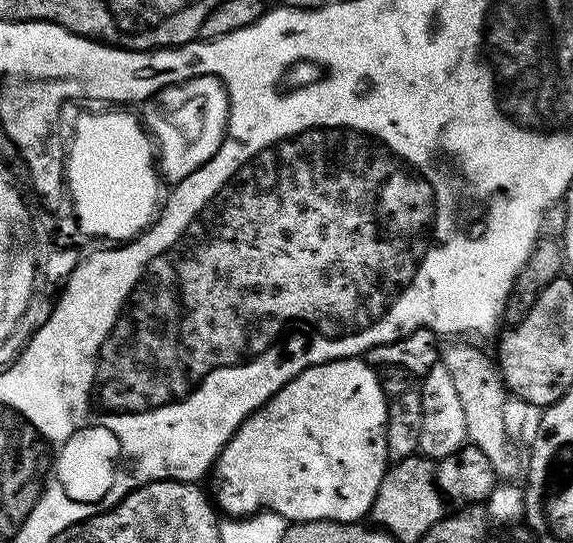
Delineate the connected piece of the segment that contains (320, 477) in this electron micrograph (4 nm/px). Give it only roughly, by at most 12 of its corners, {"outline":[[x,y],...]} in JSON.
{"outline":[[364,357],[315,364],[215,463],[229,516],[355,522],[387,469]]}

